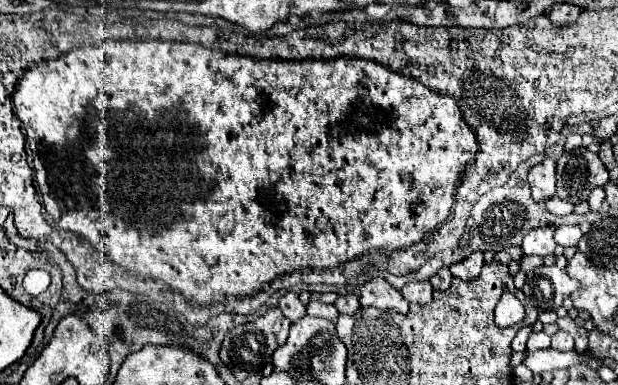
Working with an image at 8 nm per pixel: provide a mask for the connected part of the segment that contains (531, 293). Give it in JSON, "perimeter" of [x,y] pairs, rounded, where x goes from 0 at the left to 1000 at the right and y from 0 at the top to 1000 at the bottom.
{"perimeter":[[[872,691],[869,701],[853,706],[846,743],[850,784],[862,784],[869,805],[901,805],[917,769],[937,748],[937,732],[921,722],[914,701],[895,691]]]}

